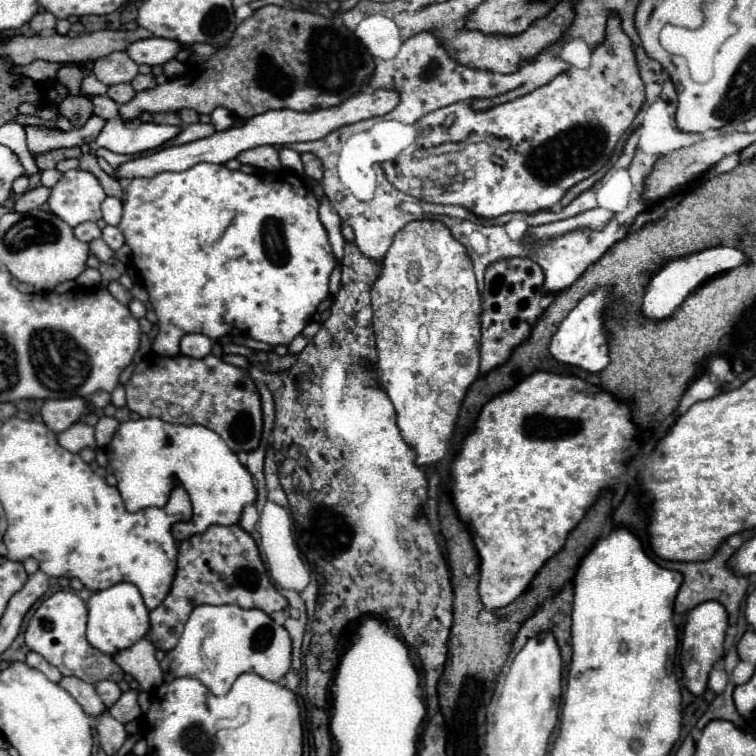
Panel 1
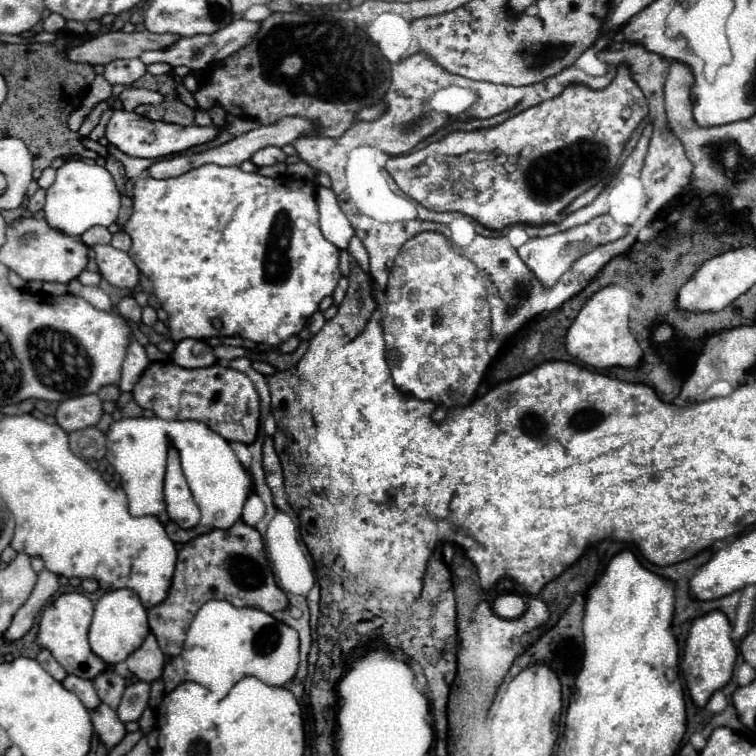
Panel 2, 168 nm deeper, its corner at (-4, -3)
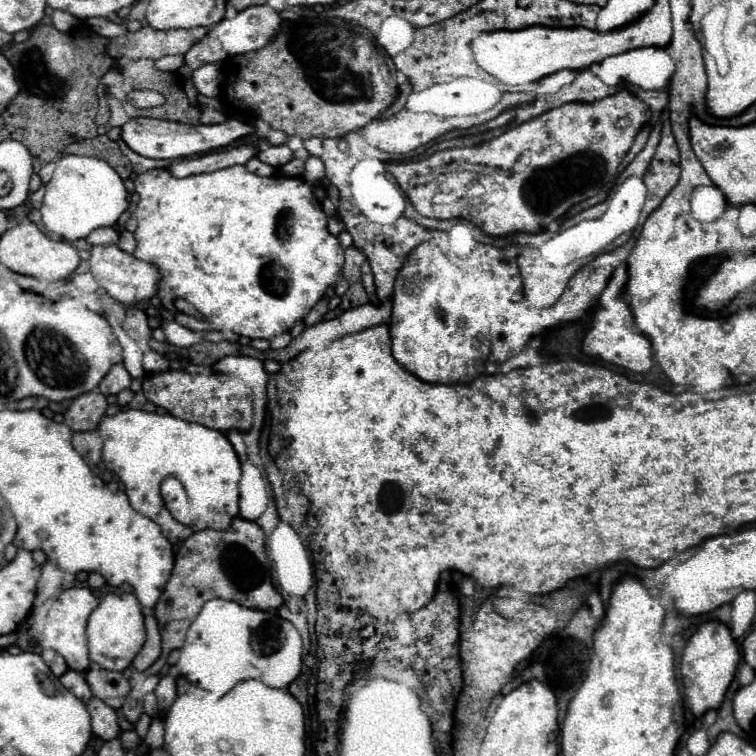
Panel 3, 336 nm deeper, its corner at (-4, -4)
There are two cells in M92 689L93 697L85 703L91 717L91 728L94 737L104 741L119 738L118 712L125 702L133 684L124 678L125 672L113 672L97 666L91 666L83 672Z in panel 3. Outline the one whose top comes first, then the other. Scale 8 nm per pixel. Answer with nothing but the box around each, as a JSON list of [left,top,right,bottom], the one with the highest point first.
[[83,666,133,712],[85,697,121,741]]

